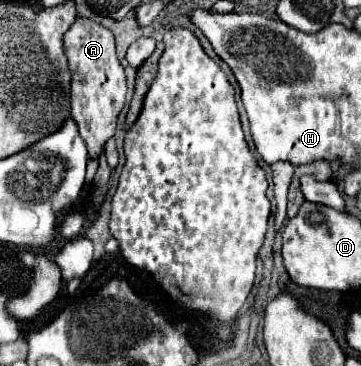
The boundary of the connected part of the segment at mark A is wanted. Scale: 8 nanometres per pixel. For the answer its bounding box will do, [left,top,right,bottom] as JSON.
[64,18,126,158]

